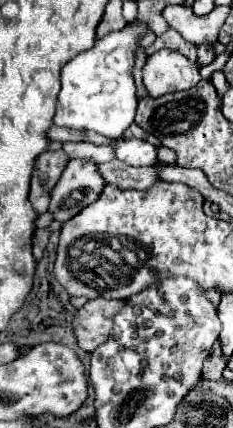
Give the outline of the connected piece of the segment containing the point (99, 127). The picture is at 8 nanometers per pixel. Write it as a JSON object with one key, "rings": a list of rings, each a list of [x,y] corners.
{"rings":[[[138,23],[126,25],[122,31],[112,31],[98,39],[92,49],[76,55],[62,67],[62,89],[58,93],[54,125],[96,131],[104,137],[116,139],[134,123],[138,105],[136,85],[132,79],[134,51],[138,49],[138,41],[146,29],[146,23]]]}

